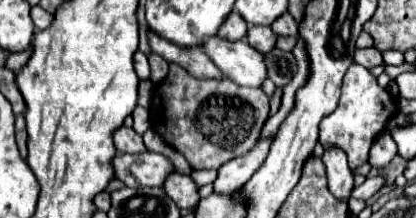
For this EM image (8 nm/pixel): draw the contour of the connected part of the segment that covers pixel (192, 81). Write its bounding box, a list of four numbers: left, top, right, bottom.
[150,63,270,169]

